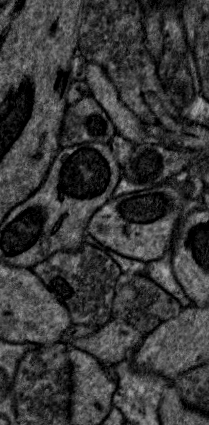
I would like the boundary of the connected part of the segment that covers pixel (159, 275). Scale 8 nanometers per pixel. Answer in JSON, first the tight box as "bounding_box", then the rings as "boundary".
{"bounding_box":[145,242,192,308],"boundary":[[[173,242],[160,259],[150,261],[146,264],[145,274],[156,285],[173,296],[182,308],[186,308],[192,305],[192,302],[175,278],[172,269],[172,255]]]}

